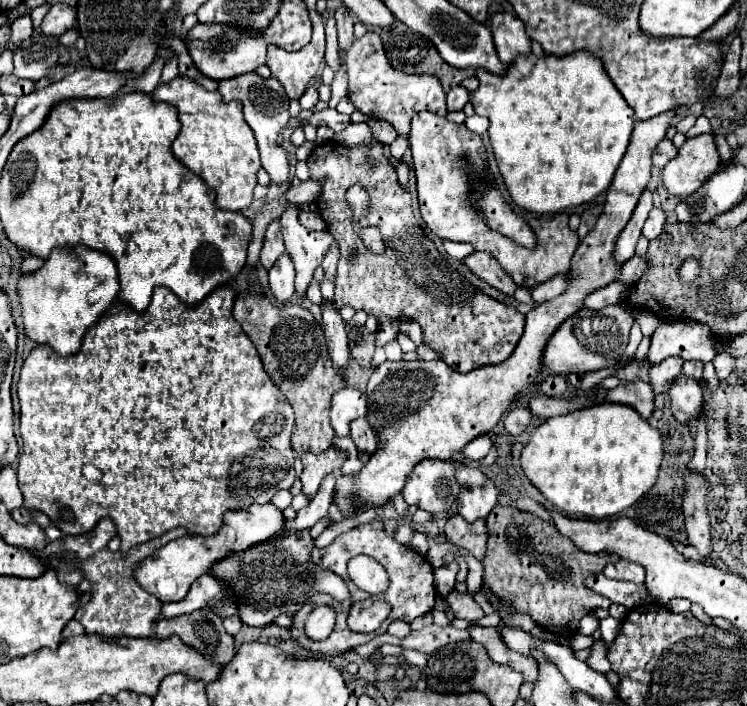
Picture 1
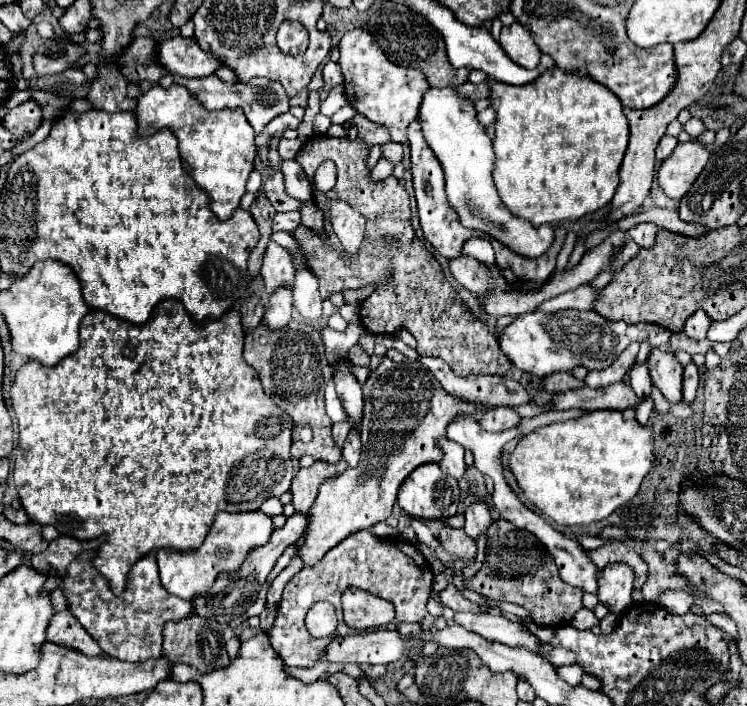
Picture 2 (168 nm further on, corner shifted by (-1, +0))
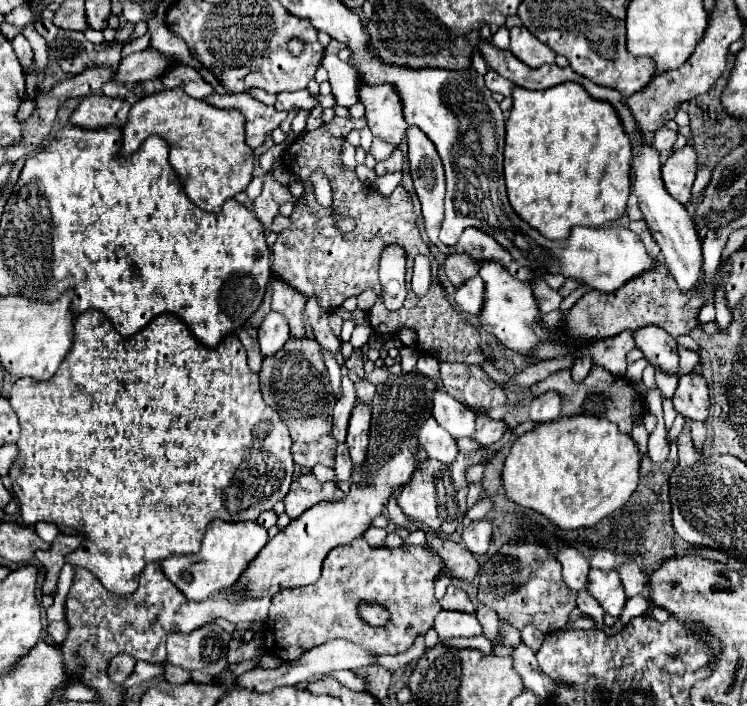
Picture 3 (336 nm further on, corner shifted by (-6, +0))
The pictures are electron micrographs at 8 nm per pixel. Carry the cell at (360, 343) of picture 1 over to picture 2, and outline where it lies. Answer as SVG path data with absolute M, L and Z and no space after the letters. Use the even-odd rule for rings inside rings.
M360 344L352 346L352 348L348 350L348 356L350 356L350 362L352 362L354 366L368 366L368 364L370 364L370 356L366 354L366 350L364 350Z

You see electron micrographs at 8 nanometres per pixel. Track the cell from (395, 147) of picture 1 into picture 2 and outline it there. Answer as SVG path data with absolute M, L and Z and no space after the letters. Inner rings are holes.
M388 142L382 146L382 156L388 158L390 162L398 164L402 160L402 144L396 144L396 142Z

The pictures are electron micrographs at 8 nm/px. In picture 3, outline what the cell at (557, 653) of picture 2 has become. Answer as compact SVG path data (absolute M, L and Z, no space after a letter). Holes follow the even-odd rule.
M525 626L525 628L521 630L521 638L523 638L523 642L525 642L533 652L537 652L537 650L541 648L545 636L543 636L541 632L537 632L535 626Z

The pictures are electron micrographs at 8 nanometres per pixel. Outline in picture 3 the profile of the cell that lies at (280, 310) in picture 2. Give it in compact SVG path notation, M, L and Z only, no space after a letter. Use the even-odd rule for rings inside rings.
M269 312L263 324L259 326L261 354L265 358L273 356L275 352L279 352L279 348L283 348L287 340L289 340L289 328L287 328L285 316L279 312Z

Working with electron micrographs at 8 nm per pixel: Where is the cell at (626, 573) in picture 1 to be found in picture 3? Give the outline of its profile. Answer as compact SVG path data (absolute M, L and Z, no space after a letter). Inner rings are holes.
M589 570L587 576L587 592L601 604L601 608L611 616L621 616L627 596L623 592L623 584L619 580L617 570Z

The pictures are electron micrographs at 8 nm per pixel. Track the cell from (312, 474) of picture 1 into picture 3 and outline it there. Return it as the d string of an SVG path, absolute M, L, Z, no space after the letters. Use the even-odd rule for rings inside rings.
M307 472L301 474L289 488L287 496L283 498L285 504L285 514L295 520L295 516L301 516L307 508L319 504L319 502L327 502L327 500L341 500L343 492L333 484L333 482L317 482L317 478Z

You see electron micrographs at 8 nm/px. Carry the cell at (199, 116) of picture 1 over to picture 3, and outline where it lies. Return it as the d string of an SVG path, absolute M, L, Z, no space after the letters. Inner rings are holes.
M163 90L159 94L151 94L141 98L129 110L129 120L121 128L123 134L123 150L119 154L135 152L141 142L149 136L161 136L169 144L169 162L177 172L187 196L195 202L197 208L205 212L221 212L221 206L227 198L233 198L237 192L243 192L251 182L253 172L253 150L245 142L245 118L239 110L221 110L205 104L203 100L195 100L187 96L183 90Z

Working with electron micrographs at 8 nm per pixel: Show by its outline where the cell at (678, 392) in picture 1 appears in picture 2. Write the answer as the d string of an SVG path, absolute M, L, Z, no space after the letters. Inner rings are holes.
M654 348L648 356L648 368L654 386L660 388L664 398L672 404L682 402L682 372L684 368L670 352Z

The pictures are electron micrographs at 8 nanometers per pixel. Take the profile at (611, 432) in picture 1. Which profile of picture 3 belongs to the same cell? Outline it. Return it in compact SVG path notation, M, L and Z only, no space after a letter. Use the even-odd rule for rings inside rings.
M577 414L537 424L533 430L519 436L505 458L501 482L507 498L515 504L543 514L561 530L575 530L597 524L631 498L639 482L639 460L641 456L633 438L621 434L617 424L609 422L605 416Z

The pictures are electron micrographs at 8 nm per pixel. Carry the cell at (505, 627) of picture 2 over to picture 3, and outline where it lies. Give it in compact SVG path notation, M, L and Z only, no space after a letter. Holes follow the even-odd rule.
M439 612L431 626L441 640L447 638L465 638L465 636L479 636L483 634L483 628L475 614L465 612Z

